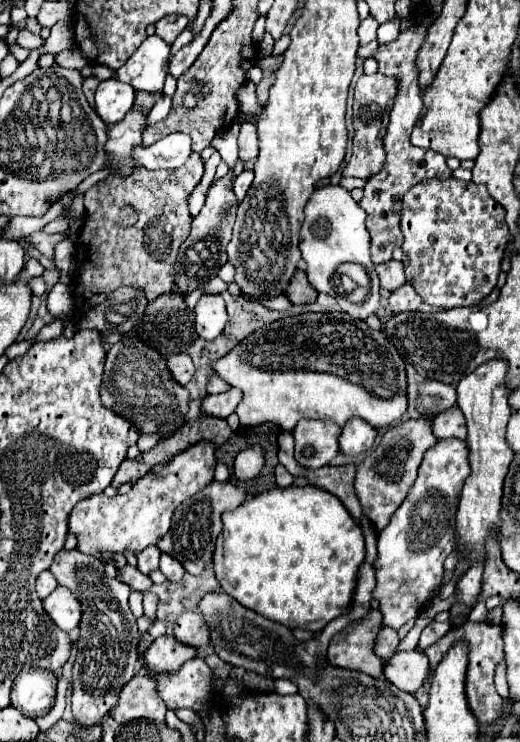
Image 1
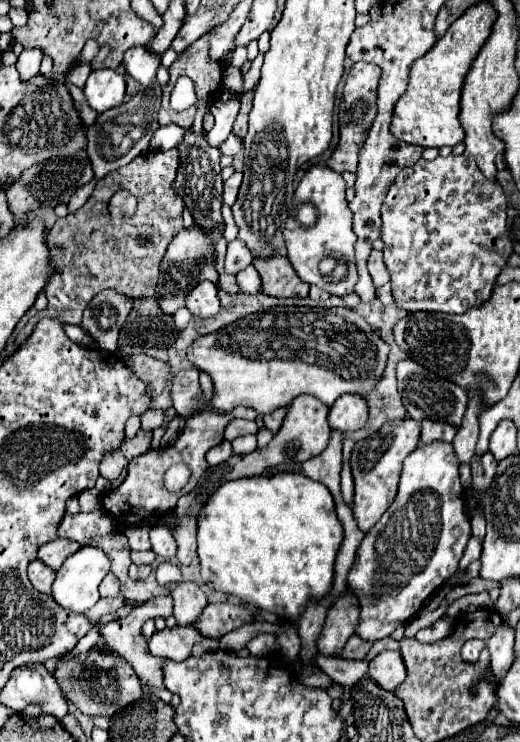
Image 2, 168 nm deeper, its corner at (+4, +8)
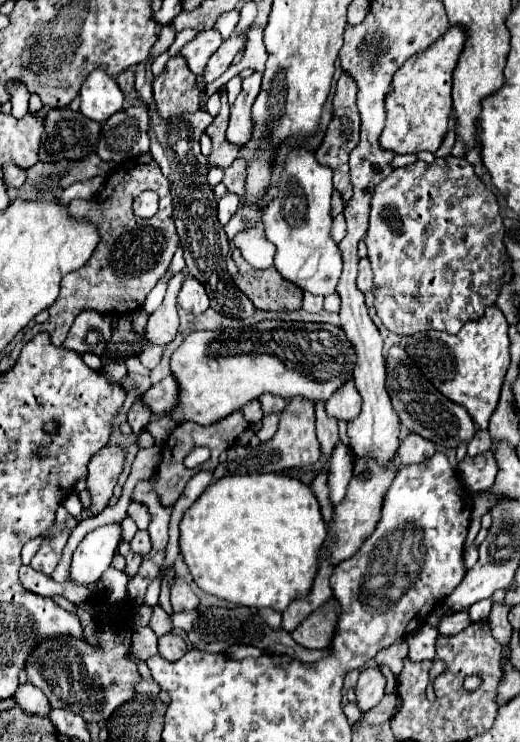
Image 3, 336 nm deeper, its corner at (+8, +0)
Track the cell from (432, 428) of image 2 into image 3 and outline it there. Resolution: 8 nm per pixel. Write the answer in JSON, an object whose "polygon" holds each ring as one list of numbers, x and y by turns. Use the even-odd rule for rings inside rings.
{"polygon":[[411,433,401,445,399,445,399,461,403,465,409,465,409,463,421,463,429,457,435,455,435,445,433,441,429,439,423,439,421,435,417,433]]}

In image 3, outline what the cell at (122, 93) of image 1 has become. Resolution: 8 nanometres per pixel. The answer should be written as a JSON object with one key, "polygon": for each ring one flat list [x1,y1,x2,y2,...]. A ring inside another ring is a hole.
{"polygon":[[95,69,81,85,81,113,87,119,103,123,123,105,123,93,113,77]]}

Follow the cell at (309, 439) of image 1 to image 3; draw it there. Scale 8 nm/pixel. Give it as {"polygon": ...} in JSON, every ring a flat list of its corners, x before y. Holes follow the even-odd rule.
{"polygon":[[295,397,287,403,279,417,279,429,267,443,257,447,229,447,227,459,217,465,213,481,219,481,225,475,253,475,253,473,277,473,289,467,305,467,317,463,321,457,319,443,315,437,315,403,309,399]]}

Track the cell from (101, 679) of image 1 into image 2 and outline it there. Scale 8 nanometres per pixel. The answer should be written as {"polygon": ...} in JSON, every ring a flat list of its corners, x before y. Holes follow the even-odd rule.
{"polygon":[[53,539,53,541,49,541,49,543,45,543,45,545,41,545,39,547,39,551,37,551,37,557,45,563,45,565,49,565,51,569,59,569,61,567,61,563,71,555,71,553,75,553,79,549,79,543,77,541,71,541,71,539]]}

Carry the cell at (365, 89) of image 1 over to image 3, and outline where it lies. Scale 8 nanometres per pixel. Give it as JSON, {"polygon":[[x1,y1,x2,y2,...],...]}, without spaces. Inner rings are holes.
{"polygon":[[343,73,337,81,337,89,335,89,335,97,333,97,333,119,329,123,327,135,323,139,323,145,317,149,315,159,321,165,331,167,333,171,333,185,337,191,341,191,343,199,349,201,351,199,351,179,349,179,349,151,357,145,359,139,359,129,361,129,361,119,357,115,357,81,349,75]]}

